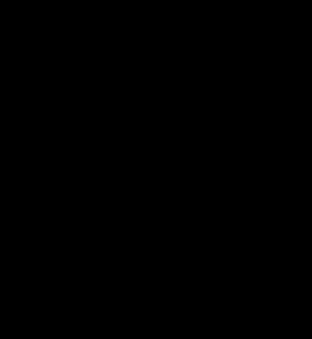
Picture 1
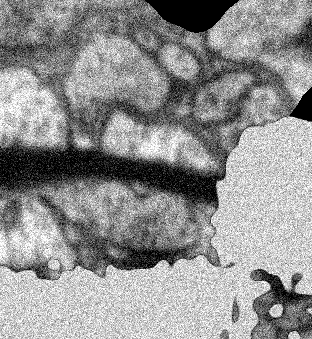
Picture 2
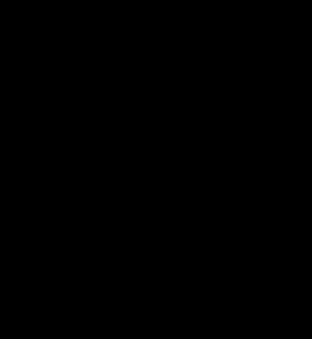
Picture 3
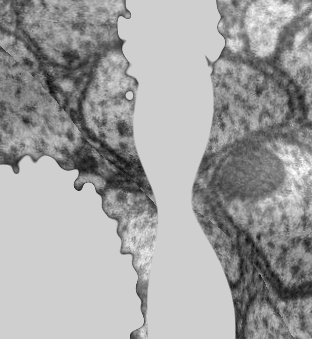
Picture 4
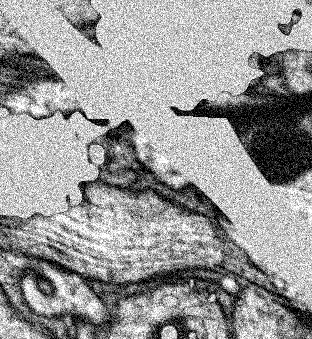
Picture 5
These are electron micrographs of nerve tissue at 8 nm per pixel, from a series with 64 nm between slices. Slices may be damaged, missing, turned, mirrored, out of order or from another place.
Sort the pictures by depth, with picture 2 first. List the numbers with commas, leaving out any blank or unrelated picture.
2, 5, 4

